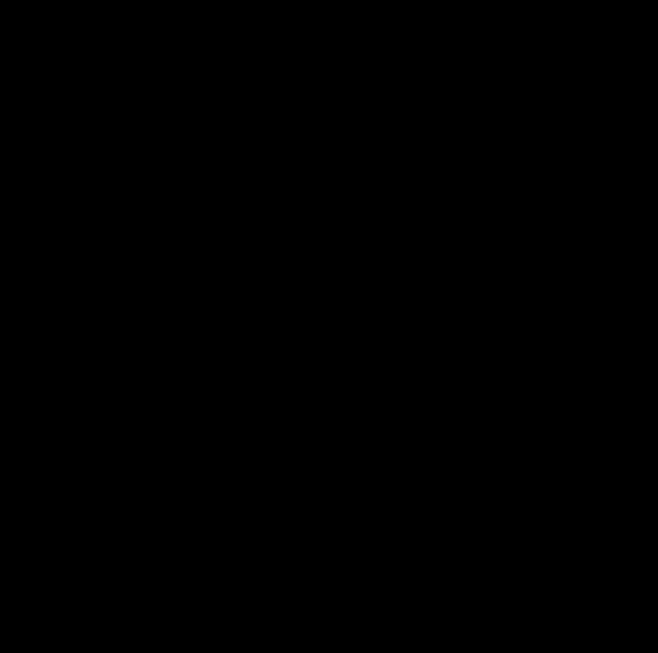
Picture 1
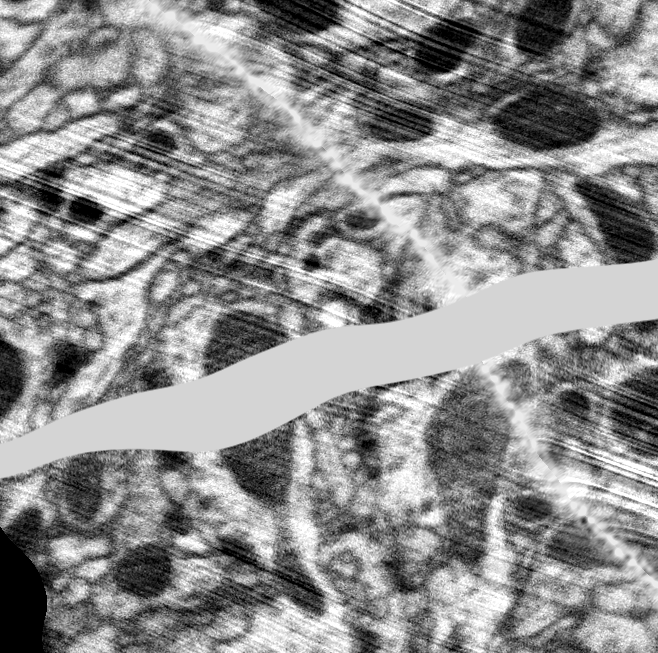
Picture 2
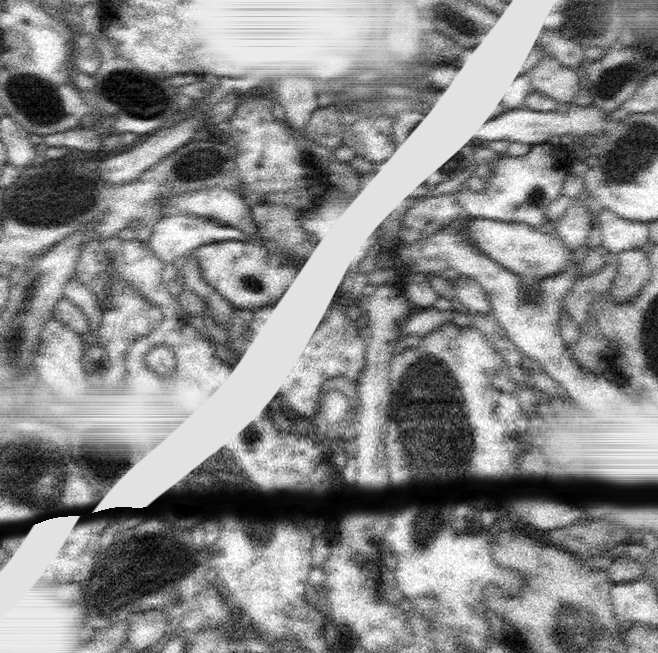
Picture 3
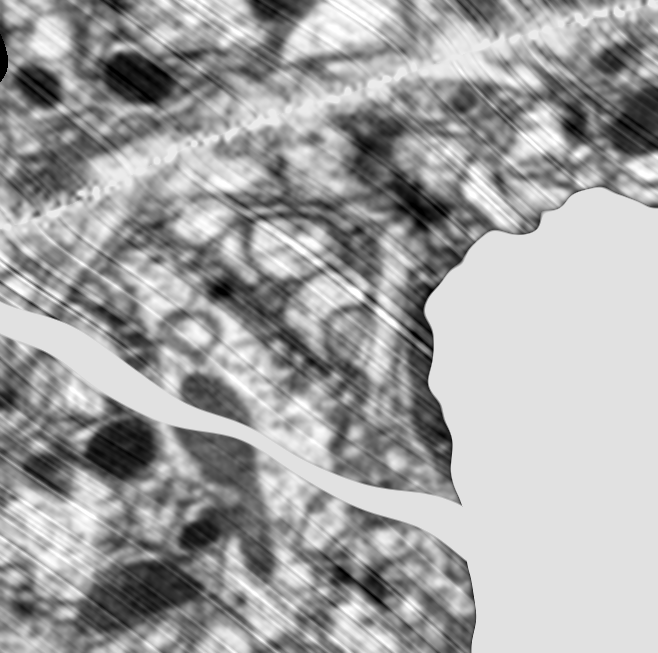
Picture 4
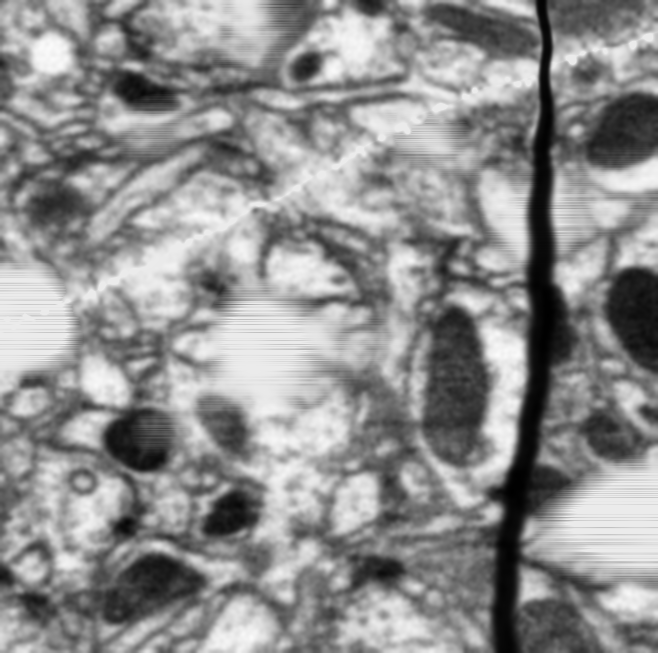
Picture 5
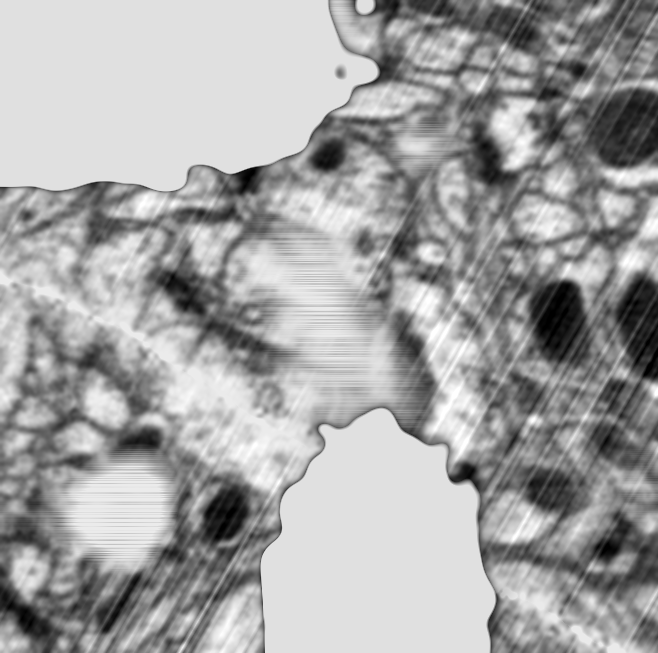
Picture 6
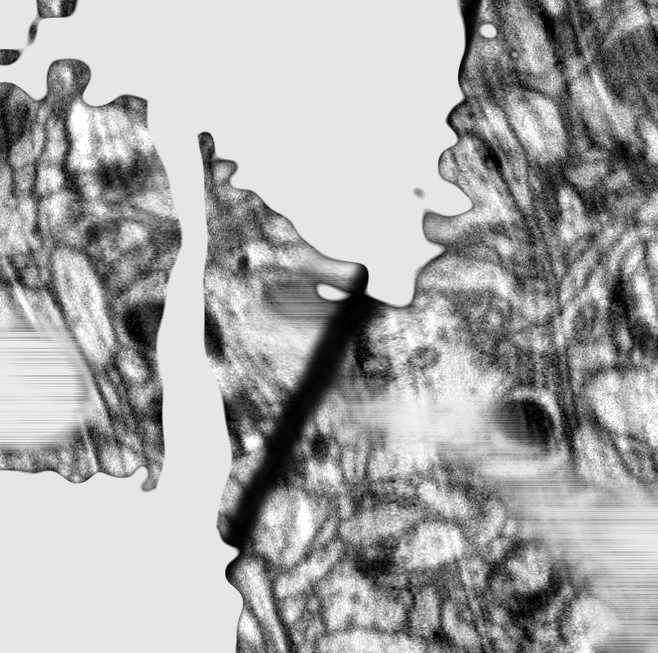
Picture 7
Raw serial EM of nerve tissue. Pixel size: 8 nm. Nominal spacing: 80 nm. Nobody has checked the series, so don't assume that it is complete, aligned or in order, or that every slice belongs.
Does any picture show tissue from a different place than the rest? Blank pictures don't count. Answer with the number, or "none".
none

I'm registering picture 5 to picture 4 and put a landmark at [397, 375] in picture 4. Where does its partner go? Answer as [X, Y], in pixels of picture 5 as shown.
[407, 392]

